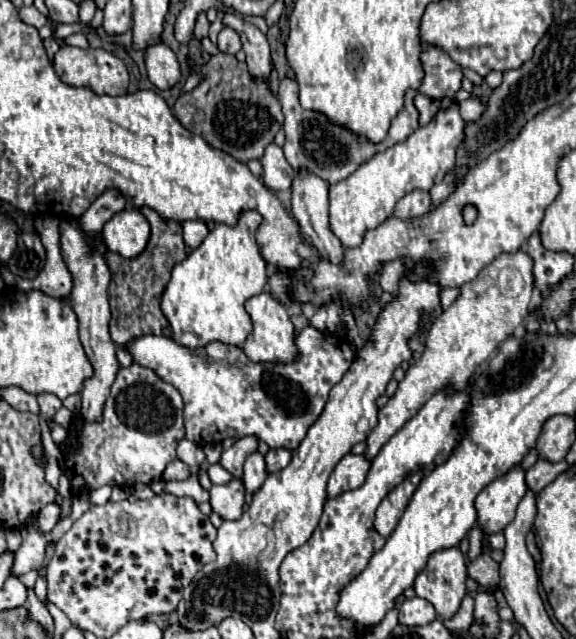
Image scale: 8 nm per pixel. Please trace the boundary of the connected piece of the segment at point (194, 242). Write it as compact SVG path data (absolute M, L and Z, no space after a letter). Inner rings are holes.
M184 221L182 229L184 229L184 243L190 249L196 249L208 235L208 225L202 221Z

